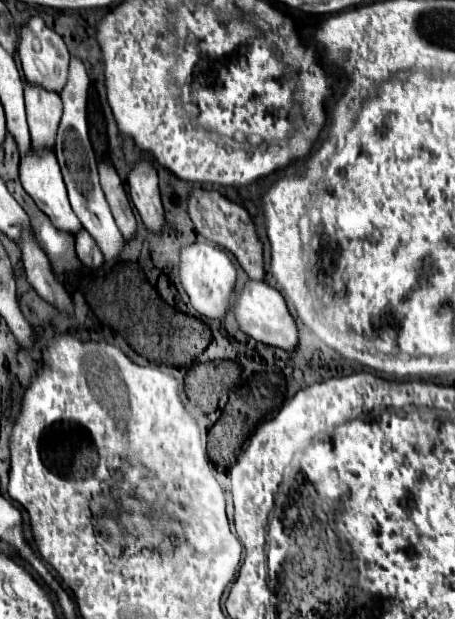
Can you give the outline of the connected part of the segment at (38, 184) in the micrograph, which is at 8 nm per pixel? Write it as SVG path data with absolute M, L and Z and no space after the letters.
M30 147L28 153L20 161L20 181L22 181L24 191L34 199L34 203L50 217L50 221L58 229L68 231L68 233L76 233L82 227L78 217L74 215L70 203L68 203L62 173L60 173L60 167L58 167L58 161L56 161L56 155L52 149L42 147L42 151L40 151L40 147Z

